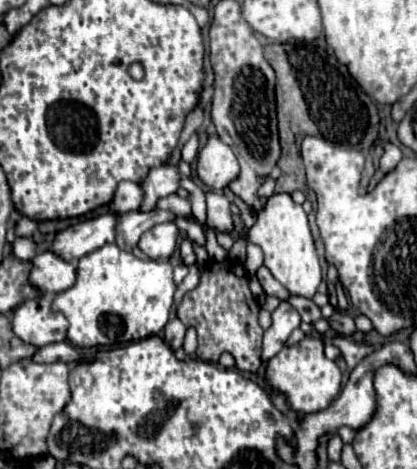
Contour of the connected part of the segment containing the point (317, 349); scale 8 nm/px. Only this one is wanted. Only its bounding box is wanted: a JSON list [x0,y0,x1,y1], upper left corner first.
[265,336,341,414]

